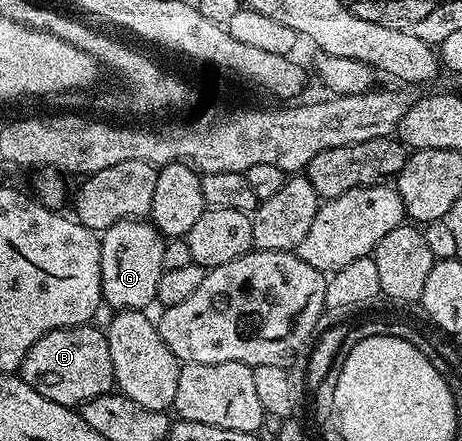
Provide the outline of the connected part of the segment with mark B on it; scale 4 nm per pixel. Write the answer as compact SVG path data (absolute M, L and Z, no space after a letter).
M94 323L78 324L72 328L58 328L33 342L25 354L18 375L37 394L68 406L82 406L86 400L97 398L116 387L113 358L109 358L107 333Z

